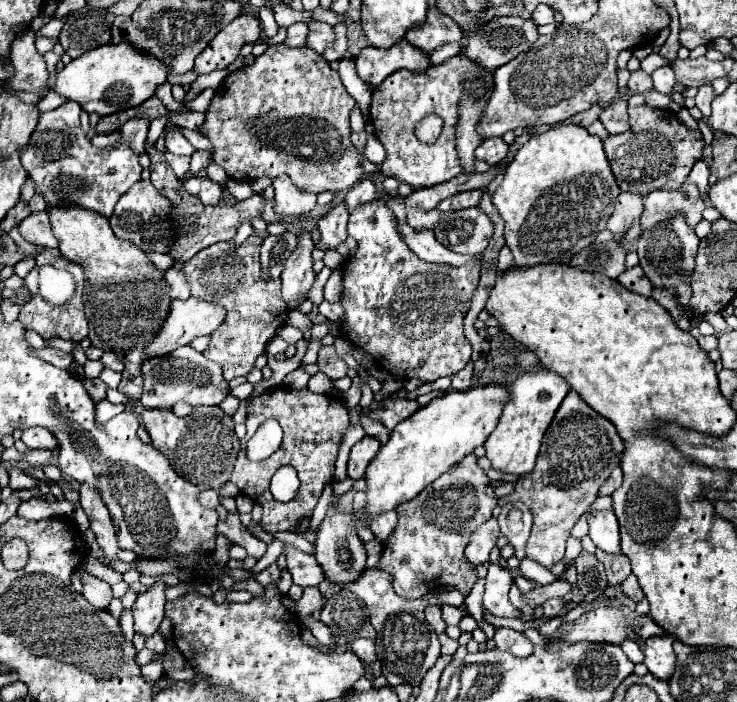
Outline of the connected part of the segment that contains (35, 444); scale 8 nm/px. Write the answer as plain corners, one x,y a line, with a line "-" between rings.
28,427
22,431
22,441
30,447
30,449
56,449
58,441
56,437
52,437
52,433
48,433
48,429
44,427

